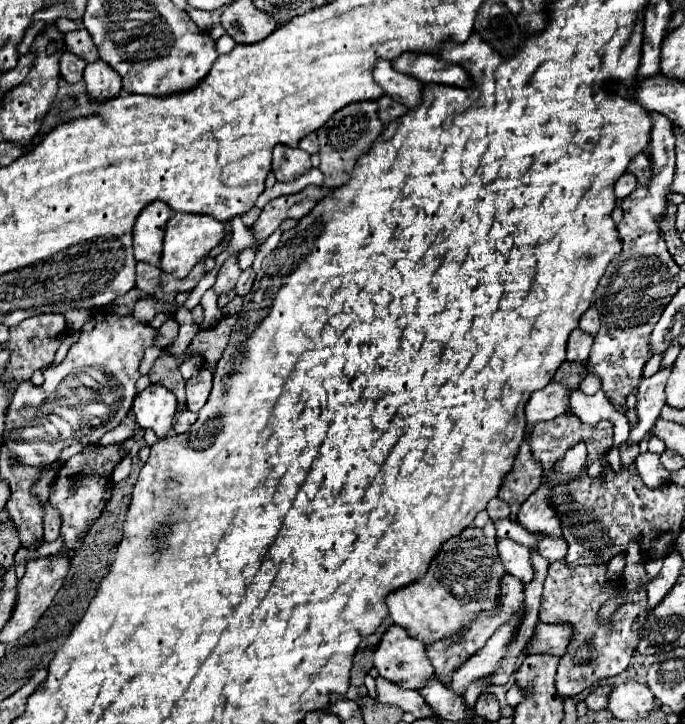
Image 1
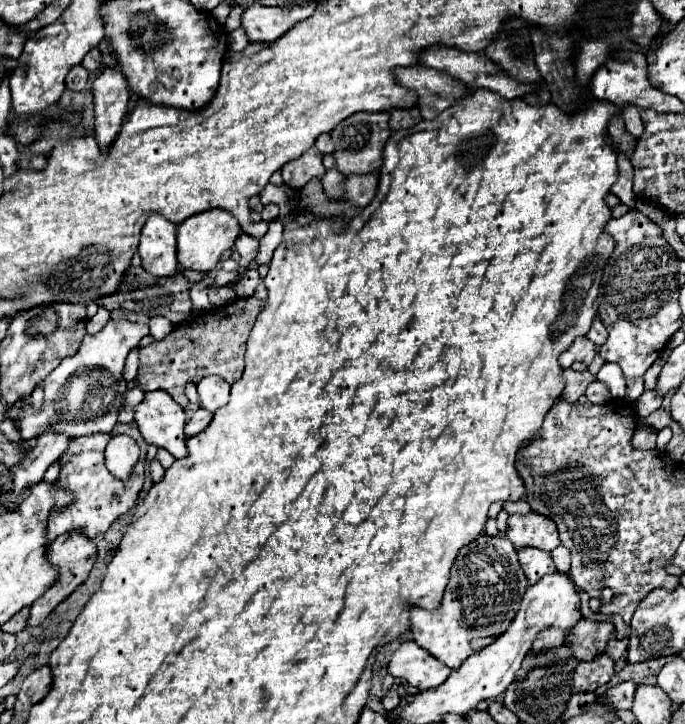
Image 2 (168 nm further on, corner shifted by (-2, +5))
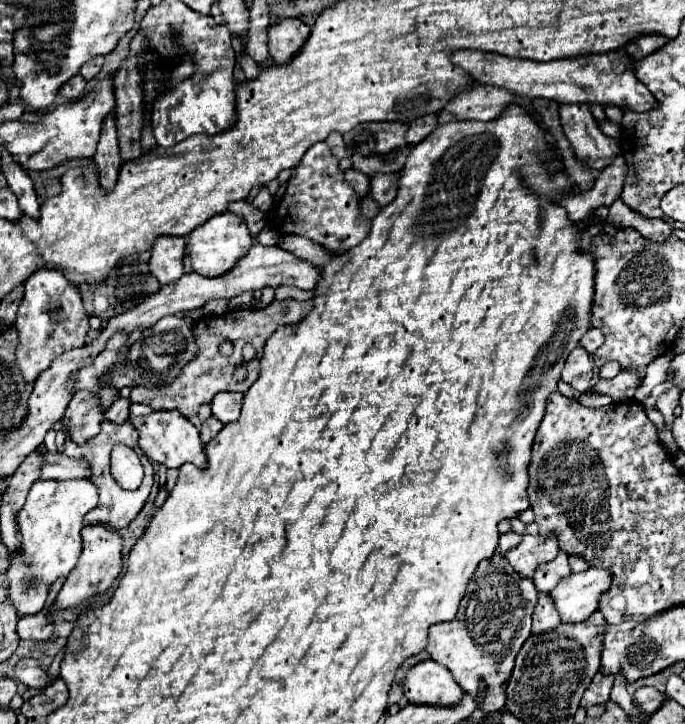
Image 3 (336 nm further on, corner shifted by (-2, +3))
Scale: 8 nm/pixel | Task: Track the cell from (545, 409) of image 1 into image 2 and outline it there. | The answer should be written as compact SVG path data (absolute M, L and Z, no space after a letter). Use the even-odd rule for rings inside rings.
M572 368L564 370L562 376L566 380L566 388L564 388L562 400L566 400L566 402L578 402L578 398L586 392L588 384L596 380L596 376L592 376L588 370L586 372L574 372Z

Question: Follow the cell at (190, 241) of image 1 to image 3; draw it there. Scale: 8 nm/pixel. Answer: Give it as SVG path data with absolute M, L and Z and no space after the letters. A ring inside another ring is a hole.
M232 212L212 216L210 220L206 220L206 224L192 230L188 234L188 242L186 242L186 250L188 250L194 272L200 276L208 276L208 278L228 272L236 264L236 260L240 256L244 256L244 252L248 252L250 246L252 246L252 236L244 224L244 220Z

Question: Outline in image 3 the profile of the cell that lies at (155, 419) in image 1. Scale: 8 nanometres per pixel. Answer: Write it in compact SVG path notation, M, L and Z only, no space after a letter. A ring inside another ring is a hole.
M132 404L130 422L136 426L136 430L140 434L140 440L138 440L140 448L144 450L144 454L150 460L164 464L166 468L180 468L186 462L192 462L198 468L204 468L206 456L204 456L198 428L188 418L184 418L180 412L176 412L176 410L166 412L166 410L154 410L146 404Z

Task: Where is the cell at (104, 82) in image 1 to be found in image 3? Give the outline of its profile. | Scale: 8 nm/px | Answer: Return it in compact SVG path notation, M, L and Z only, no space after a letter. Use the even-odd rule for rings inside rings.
M108 114L104 124L102 124L102 134L100 142L94 154L94 162L100 172L100 184L110 190L114 188L122 158L120 158L120 148L118 148L118 128L116 128L116 116Z

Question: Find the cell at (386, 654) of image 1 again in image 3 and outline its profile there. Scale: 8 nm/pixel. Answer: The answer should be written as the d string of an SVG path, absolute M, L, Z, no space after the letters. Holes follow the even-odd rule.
M422 660L410 666L402 690L412 704L448 706L462 696L462 688L456 684L450 670L434 660Z

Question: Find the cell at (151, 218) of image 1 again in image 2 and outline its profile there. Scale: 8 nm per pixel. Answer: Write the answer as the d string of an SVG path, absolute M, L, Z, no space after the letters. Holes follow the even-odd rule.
M152 214L142 228L140 246L138 252L142 256L142 268L150 272L156 278L170 278L178 272L178 260L176 260L176 224L168 222L162 214Z

